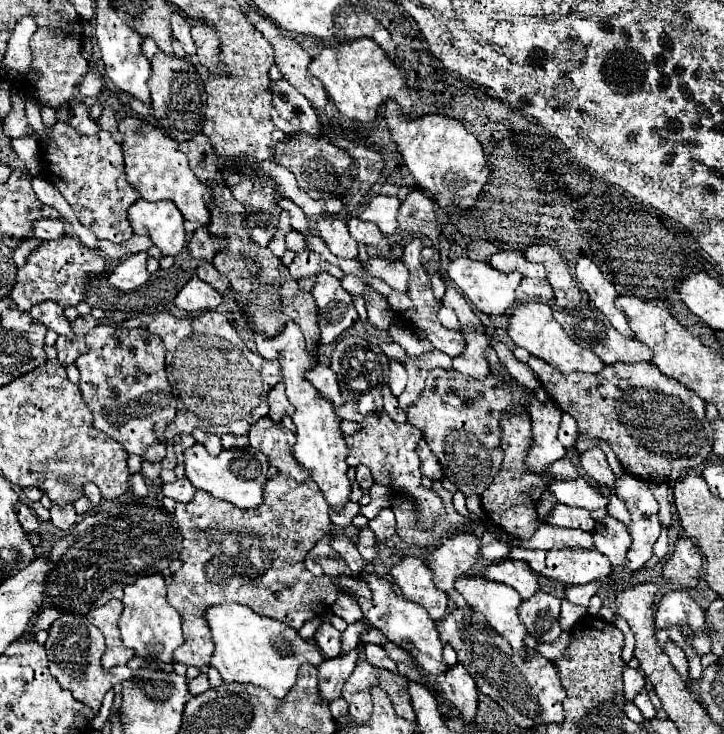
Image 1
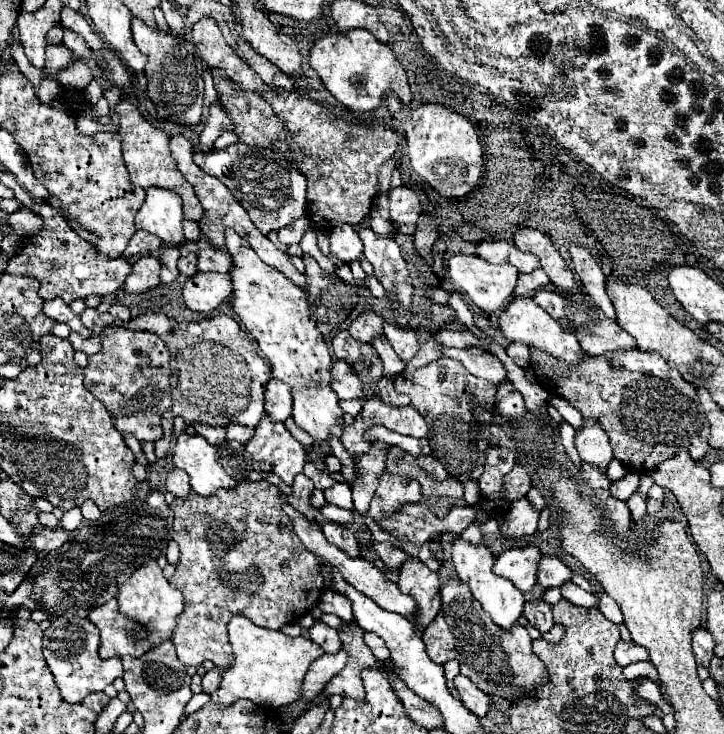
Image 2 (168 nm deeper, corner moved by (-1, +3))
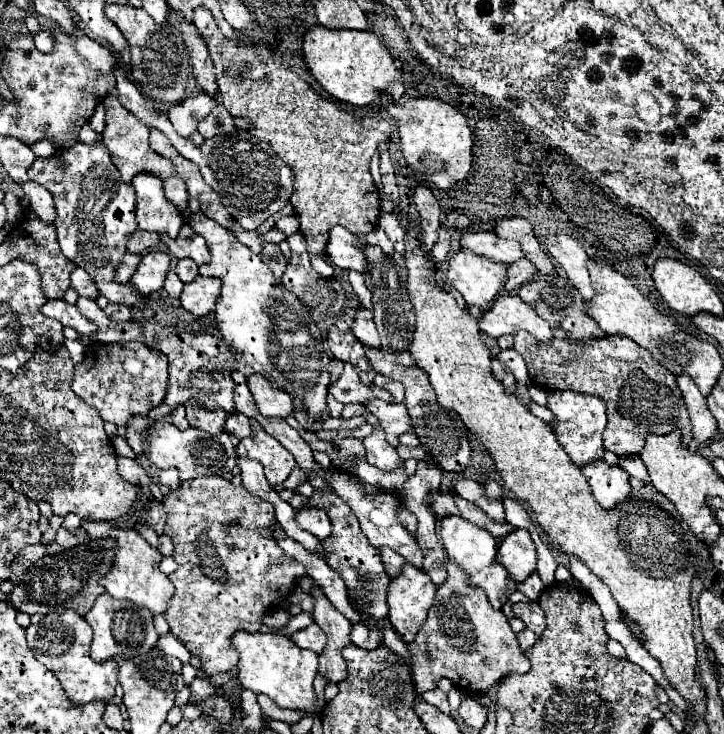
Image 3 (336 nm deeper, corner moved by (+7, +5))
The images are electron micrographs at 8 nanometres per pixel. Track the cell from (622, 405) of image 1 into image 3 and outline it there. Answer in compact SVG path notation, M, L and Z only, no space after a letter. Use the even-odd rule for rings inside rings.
M519 331L515 335L515 351L525 359L531 383L543 391L575 391L585 395L597 395L607 403L607 427L603 433L603 445L617 457L641 455L645 439L649 435L665 435L675 429L681 431L683 445L691 447L691 421L677 385L677 377L663 369L647 349L639 347L627 337L603 337L591 341L561 341L551 345L537 341L531 333Z

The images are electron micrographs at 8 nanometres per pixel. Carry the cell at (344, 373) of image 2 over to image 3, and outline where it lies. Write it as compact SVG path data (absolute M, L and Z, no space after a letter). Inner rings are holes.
M345 363L343 375L335 383L329 385L329 393L339 403L365 403L371 399L383 399L383 401L391 403L391 395L385 389L363 385L351 363Z

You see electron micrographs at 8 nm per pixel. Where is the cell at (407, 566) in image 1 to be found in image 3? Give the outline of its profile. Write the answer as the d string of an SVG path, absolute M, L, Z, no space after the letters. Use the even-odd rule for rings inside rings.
M405 563L401 573L391 579L387 593L387 603L391 607L391 625L407 643L415 639L415 633L427 619L433 597L433 581L423 569L417 569L411 563Z

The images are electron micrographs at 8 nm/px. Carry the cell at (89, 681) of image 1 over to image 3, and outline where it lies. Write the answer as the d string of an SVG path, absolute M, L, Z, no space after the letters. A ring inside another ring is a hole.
M65 611L61 615L51 613L51 615L45 615L37 625L29 625L25 631L27 631L29 649L33 651L35 659L55 673L71 703L83 705L83 703L89 703L91 699L109 701L115 695L117 663L113 659L95 663L89 657L91 627L81 615L77 615L75 611Z

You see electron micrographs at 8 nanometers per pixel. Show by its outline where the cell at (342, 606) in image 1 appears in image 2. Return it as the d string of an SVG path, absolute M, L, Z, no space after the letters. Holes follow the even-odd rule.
M325 589L325 591L323 591L323 595L321 595L319 601L317 601L317 607L319 607L323 613L333 613L333 615L337 615L337 617L343 619L343 621L351 621L351 619L353 619L351 603L349 603L343 595L339 595L339 593L331 591L331 589Z

